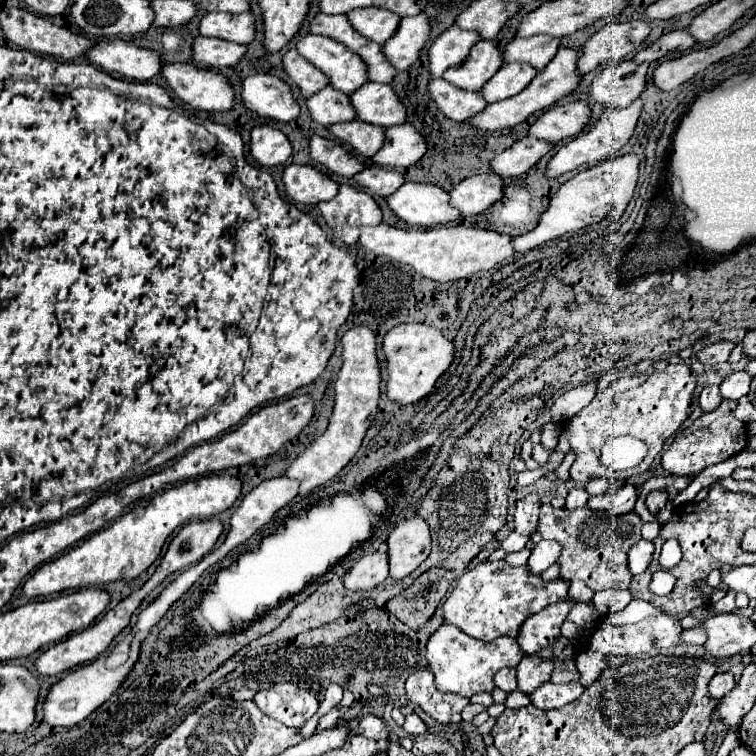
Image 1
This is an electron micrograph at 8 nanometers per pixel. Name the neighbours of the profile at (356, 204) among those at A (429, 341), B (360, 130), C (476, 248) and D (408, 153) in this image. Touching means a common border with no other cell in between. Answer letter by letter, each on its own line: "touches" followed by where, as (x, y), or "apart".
A: apart
B: apart
C: touches (369, 225)
D: apart

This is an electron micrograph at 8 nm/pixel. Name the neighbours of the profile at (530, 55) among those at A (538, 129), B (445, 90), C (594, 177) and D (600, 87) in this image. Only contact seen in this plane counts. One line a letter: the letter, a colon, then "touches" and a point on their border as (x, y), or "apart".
A: apart
B: apart
C: apart
D: apart

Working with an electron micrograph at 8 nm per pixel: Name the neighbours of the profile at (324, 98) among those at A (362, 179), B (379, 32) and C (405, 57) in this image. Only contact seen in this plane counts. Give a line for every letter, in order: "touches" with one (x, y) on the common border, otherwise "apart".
A: apart
B: apart
C: apart

